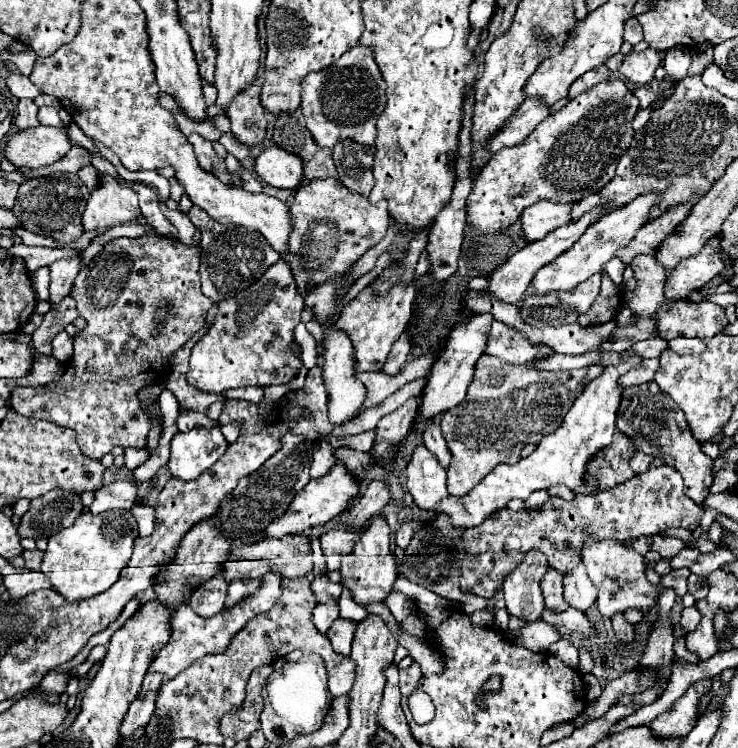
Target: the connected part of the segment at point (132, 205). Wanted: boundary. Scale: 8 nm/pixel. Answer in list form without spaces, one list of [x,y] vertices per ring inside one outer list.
[[[101,176],[99,188],[91,192],[87,200],[87,208],[83,212],[83,228],[85,230],[99,230],[101,234],[113,228],[115,224],[137,224],[141,216],[137,194],[121,186],[111,176]]]

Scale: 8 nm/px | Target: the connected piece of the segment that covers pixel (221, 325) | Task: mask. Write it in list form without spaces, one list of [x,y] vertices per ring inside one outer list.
[[[279,260],[265,276],[229,300],[221,300],[213,328],[193,346],[187,380],[203,392],[223,392],[239,386],[289,384],[303,368],[301,358],[291,350],[293,330],[303,312],[303,298],[293,284],[289,264]]]

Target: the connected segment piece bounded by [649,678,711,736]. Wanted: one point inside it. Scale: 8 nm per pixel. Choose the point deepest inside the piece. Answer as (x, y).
(678, 721)

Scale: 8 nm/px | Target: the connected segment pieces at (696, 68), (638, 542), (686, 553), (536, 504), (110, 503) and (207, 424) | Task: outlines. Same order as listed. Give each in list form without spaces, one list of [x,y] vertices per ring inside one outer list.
[[[701,44],[701,48],[693,50],[693,62],[689,68],[689,74],[701,74],[703,68],[713,60],[713,46],[711,44]]]
[[[640,536],[636,539],[624,541],[622,544],[626,546],[627,548],[633,549],[639,554],[645,556],[651,547],[652,537],[651,536]]]
[[[687,546],[687,548],[683,548],[679,554],[675,554],[675,556],[669,560],[669,564],[671,564],[671,568],[689,568],[691,564],[697,562],[699,554],[701,554],[701,552],[699,552],[697,548]]]
[[[545,489],[535,491],[525,501],[525,506],[527,509],[541,508],[550,497]]]
[[[113,482],[95,492],[95,499],[89,509],[91,514],[97,515],[115,508],[131,508],[135,496],[137,486],[133,482]]]
[[[193,410],[180,414],[177,418],[177,427],[180,432],[187,432],[195,427],[196,424],[207,429],[220,427],[218,421],[212,421],[205,414]]]

